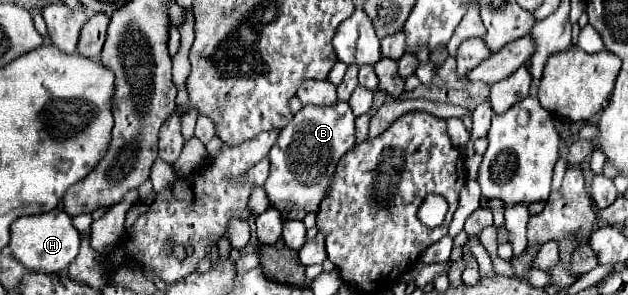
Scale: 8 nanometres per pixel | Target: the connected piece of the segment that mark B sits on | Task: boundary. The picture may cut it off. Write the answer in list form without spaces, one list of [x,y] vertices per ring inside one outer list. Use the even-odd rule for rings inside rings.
[[[347,103],[329,107],[305,105],[279,131],[279,137],[269,151],[271,169],[263,185],[271,205],[283,219],[303,219],[307,213],[317,213],[325,197],[339,159],[355,147],[355,115]]]

